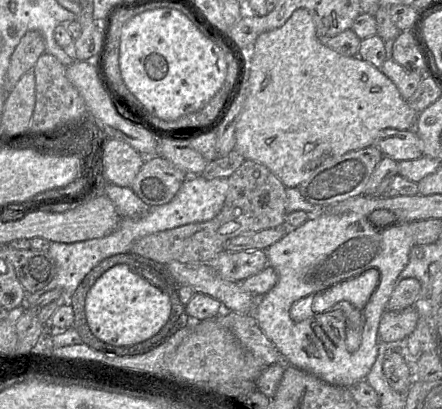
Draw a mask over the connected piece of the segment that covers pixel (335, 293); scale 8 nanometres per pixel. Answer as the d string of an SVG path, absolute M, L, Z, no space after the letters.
M371 269L354 278L339 282L315 294L312 299L313 313L329 311L335 304L346 301L362 309L369 301L379 282L379 272Z

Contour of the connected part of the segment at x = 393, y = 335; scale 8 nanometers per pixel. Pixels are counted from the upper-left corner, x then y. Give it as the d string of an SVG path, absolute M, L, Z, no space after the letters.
M411 306L401 311L385 311L379 323L379 340L396 342L407 338L416 328L417 310Z

